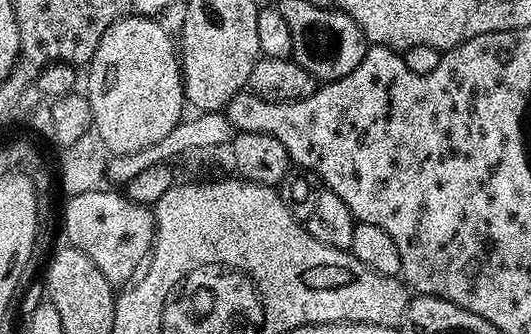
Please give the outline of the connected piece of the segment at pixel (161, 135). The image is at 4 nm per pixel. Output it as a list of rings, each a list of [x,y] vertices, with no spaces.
[[[124,18],[102,36],[98,52],[87,67],[88,92],[94,130],[116,156],[140,154],[167,140],[184,114],[184,75],[178,46],[151,18]]]

